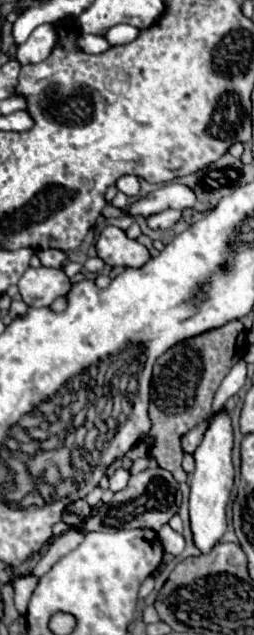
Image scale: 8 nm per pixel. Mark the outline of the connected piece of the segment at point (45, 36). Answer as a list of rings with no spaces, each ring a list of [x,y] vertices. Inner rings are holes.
[[[39,25],[33,29],[31,37],[17,49],[17,59],[21,65],[33,65],[45,61],[55,47],[55,25]]]

